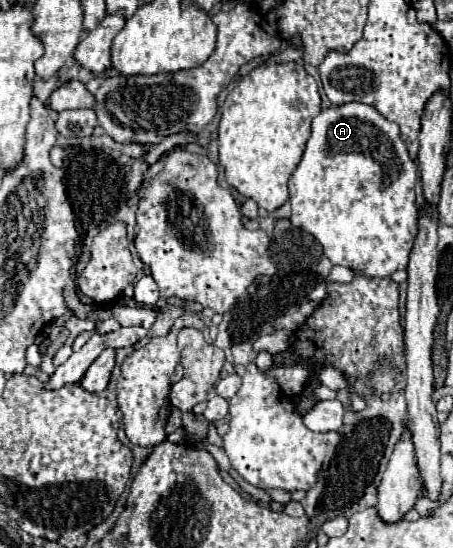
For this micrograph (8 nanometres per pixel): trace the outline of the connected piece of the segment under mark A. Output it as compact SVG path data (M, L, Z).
M348 102L320 110L312 120L312 134L306 142L302 162L288 182L292 216L290 222L310 232L324 248L332 264L346 266L362 276L392 276L396 270L406 270L408 256L414 244L418 206L414 196L416 164L408 156L398 124L386 120L374 106Z

